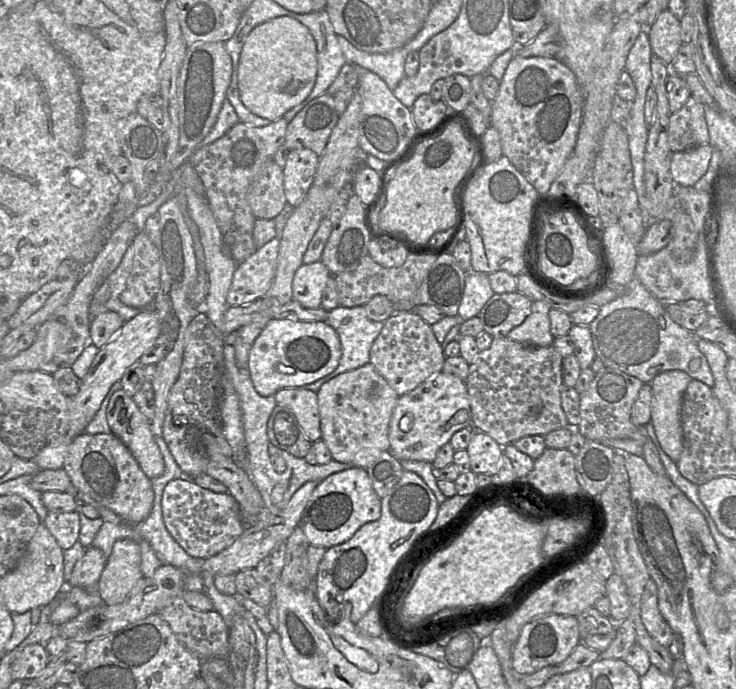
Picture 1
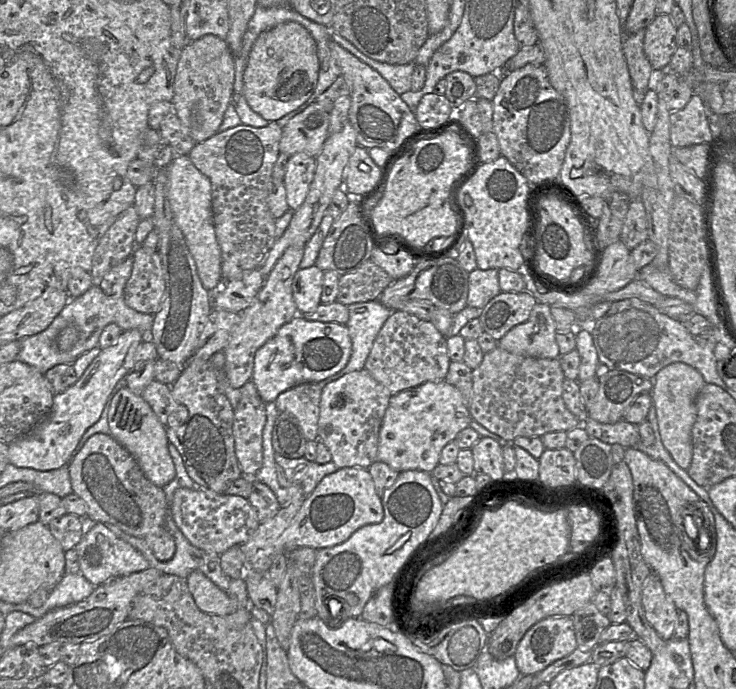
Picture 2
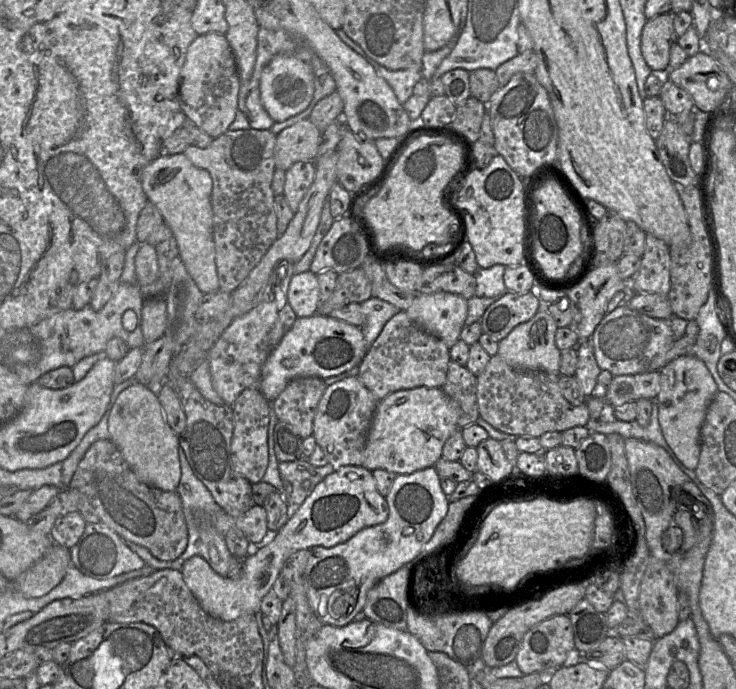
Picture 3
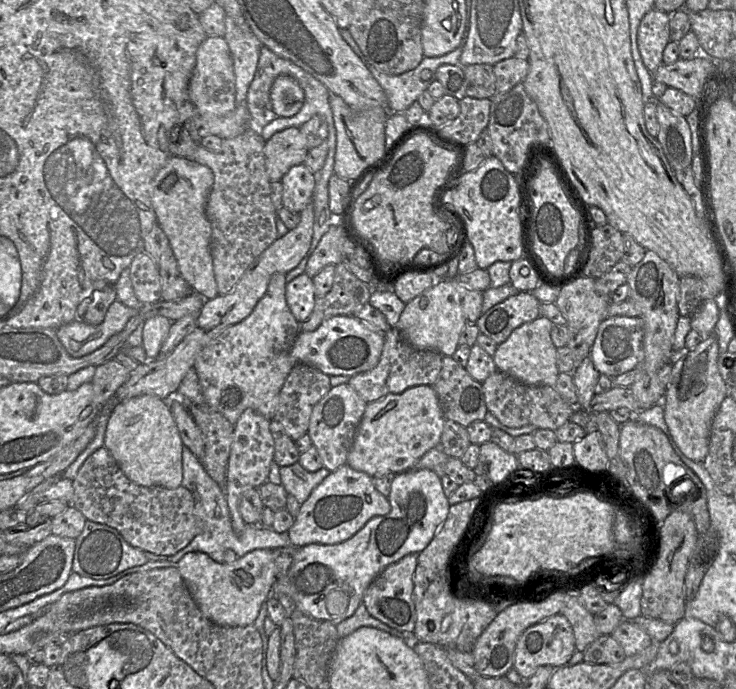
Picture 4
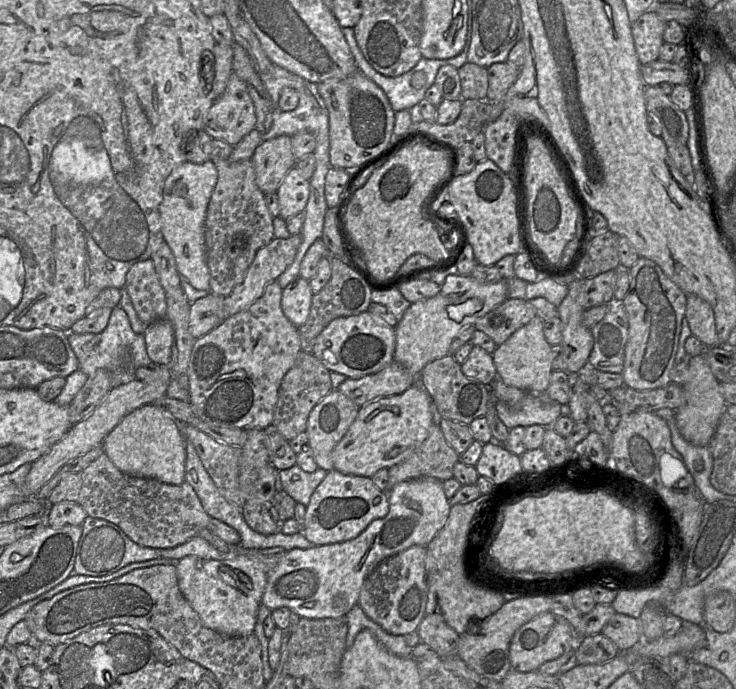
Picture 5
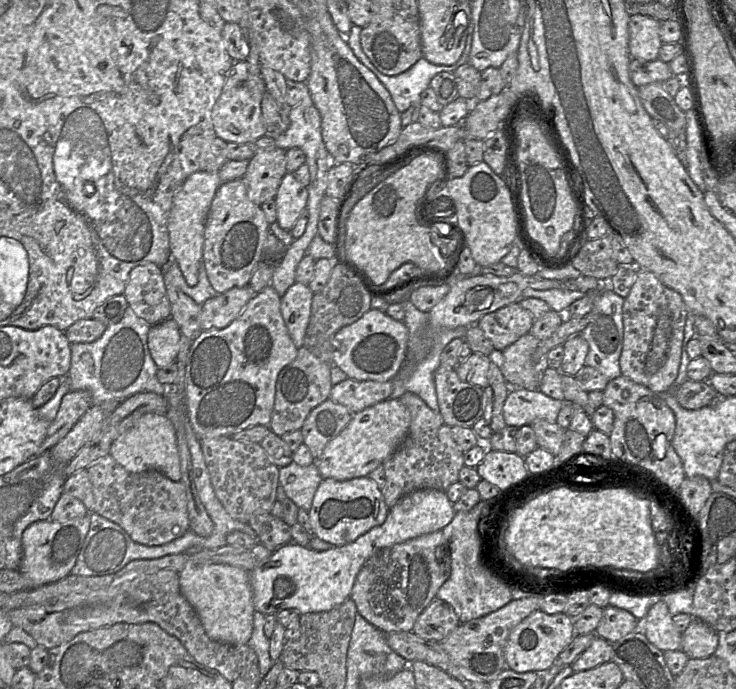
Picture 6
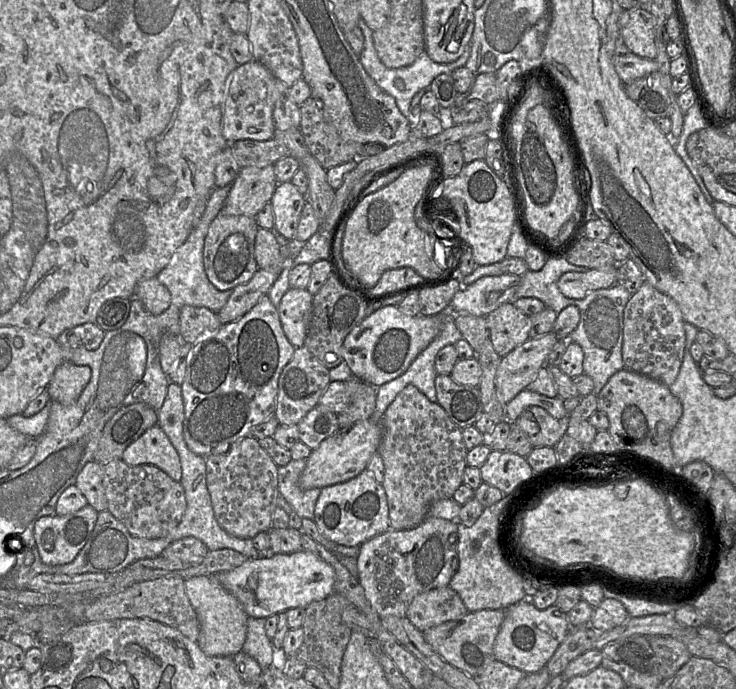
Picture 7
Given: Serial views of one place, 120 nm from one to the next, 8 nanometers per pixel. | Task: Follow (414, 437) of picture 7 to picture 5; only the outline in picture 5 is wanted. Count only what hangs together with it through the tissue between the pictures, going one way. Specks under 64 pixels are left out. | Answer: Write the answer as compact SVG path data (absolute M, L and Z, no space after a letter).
M433 423L426 440L408 458L388 469L388 491L400 482L421 477L451 479L459 456L446 441L440 426Z

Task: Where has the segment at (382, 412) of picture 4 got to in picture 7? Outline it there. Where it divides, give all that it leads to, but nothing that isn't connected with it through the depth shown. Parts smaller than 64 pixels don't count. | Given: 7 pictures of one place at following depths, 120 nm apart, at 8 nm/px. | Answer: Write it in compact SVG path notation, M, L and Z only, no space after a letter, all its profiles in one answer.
M370 419L358 421L349 427L339 429L311 451L306 459L306 467L299 477L299 487L303 490L321 489L356 477L367 468L371 457L378 449L381 437L381 423Z

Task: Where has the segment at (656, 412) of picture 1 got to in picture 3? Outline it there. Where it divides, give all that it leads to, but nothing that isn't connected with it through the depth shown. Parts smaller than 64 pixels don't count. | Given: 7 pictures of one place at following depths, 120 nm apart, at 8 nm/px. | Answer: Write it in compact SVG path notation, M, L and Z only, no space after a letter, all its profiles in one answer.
M681 355L660 370L660 390L657 394L658 419L663 436L679 460L695 470L700 456L700 430L707 409L718 387L705 363L691 355Z

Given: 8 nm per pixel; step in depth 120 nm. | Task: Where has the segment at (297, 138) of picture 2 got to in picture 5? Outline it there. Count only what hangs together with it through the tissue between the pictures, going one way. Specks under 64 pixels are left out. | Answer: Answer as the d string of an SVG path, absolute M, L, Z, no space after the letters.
M282 135L263 141L252 157L256 184L264 193L276 193L286 174L296 166L292 137Z

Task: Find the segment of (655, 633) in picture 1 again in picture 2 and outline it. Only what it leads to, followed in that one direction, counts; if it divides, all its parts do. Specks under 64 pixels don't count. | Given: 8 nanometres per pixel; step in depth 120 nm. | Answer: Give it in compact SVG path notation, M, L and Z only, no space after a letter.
M653 571L644 582L642 603L645 616L658 635L665 641L674 638L679 610L666 594L659 576Z

